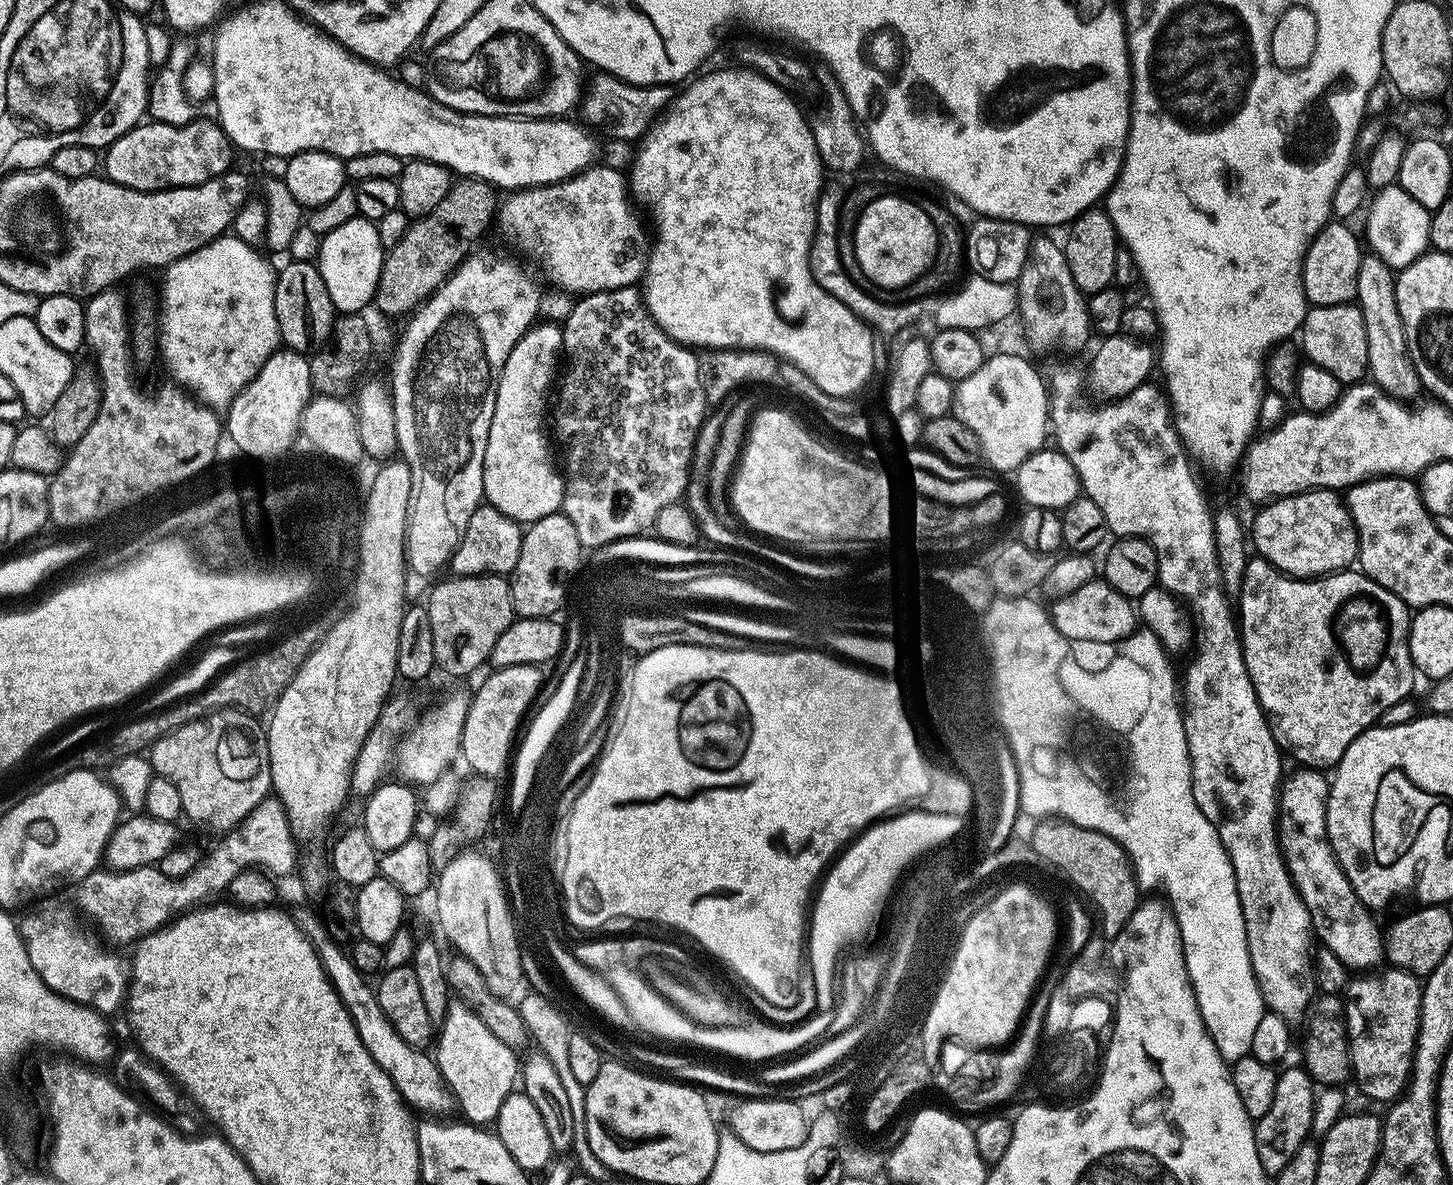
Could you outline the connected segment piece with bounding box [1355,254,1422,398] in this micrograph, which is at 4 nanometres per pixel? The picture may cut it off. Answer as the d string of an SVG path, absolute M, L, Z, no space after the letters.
M1375 254L1361 255L1355 303L1360 305L1362 319L1366 321L1366 350L1371 383L1378 385L1389 396L1409 398L1416 391L1421 391L1422 385L1408 353L1402 318L1398 314L1396 278L1397 273L1388 261Z

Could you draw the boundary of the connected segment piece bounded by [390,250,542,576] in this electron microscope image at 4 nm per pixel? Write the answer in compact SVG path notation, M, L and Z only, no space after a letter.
M473 251L456 268L455 272L441 284L440 289L432 293L415 312L411 313L408 325L396 344L396 357L392 360L392 380L390 379L390 395L396 419L396 443L399 455L410 466L412 485L410 486L410 506L406 510L406 534L404 535L404 558L409 573L417 572L420 576L432 576L443 568L449 567L454 550L460 545L462 534L466 534L466 525L470 523L470 514L481 507L484 500L484 459L486 458L486 442L490 438L490 422L494 418L496 405L496 387L500 381L502 370L506 366L506 358L510 358L510 350L514 350L517 342L528 333L529 328L537 323L539 317L539 298L541 286L528 277L528 272L520 264L507 260L504 256L491 256L488 252Z

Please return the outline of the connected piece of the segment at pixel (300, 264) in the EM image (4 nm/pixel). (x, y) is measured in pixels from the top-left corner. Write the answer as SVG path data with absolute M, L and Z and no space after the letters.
M292 260L284 269L279 269L274 290L274 314L278 318L280 339L291 351L312 354L329 343L338 313L336 307L330 302L326 282L322 282L322 274L315 263L306 260Z

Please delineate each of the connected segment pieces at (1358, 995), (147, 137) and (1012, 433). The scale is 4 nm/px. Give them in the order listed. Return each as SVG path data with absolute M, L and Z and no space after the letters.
M1391 966L1385 967L1385 972L1381 970L1373 971L1371 974L1360 974L1357 978L1349 979L1346 989L1346 999L1344 1000L1344 1023L1348 1026L1348 1053L1352 1059L1351 1079L1356 1080L1356 1084L1360 1087L1360 1092L1364 1096L1369 1096L1372 1100L1388 1100L1387 1102L1395 1102L1404 1095L1409 1080L1412 1078L1412 1059L1416 1053L1416 1039L1418 1038L1418 1030L1420 1029L1420 1007L1422 1006L1422 984L1417 977L1411 972L1403 972L1401 968Z
M198 120L181 125L137 123L136 127L108 145L102 156L103 175L116 184L143 192L185 188L221 176L233 167L234 145L219 123Z
M1004 350L989 355L974 374L959 381L954 415L978 434L986 464L1012 474L1045 447L1044 435L1050 432L1050 392L1045 377L1036 373L1030 361Z

